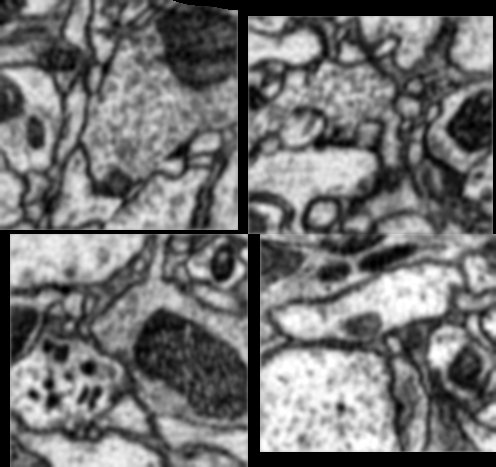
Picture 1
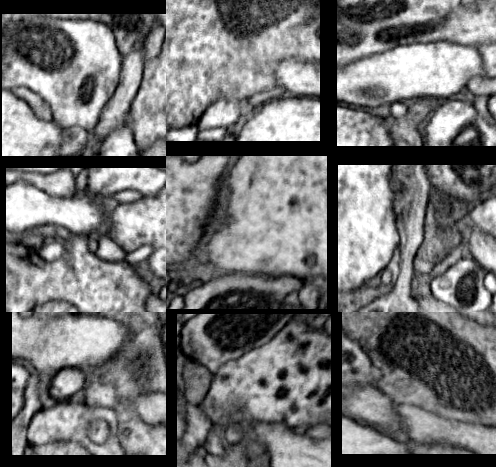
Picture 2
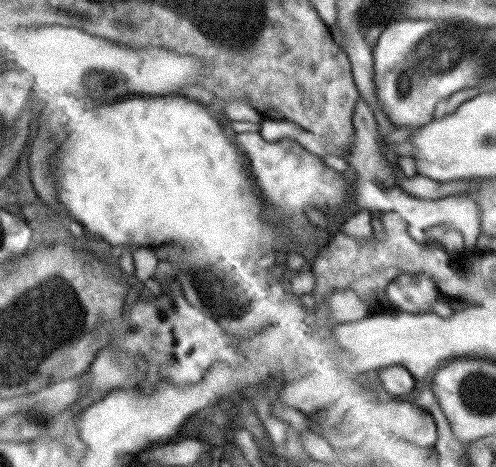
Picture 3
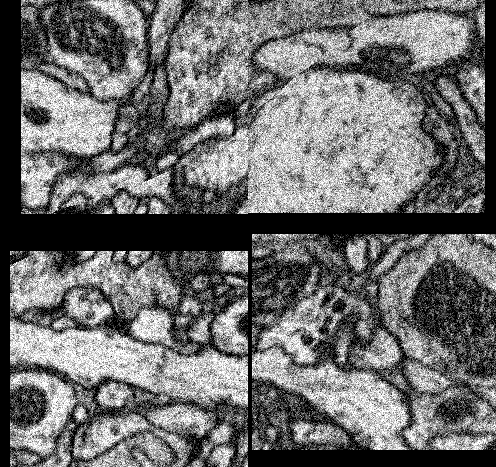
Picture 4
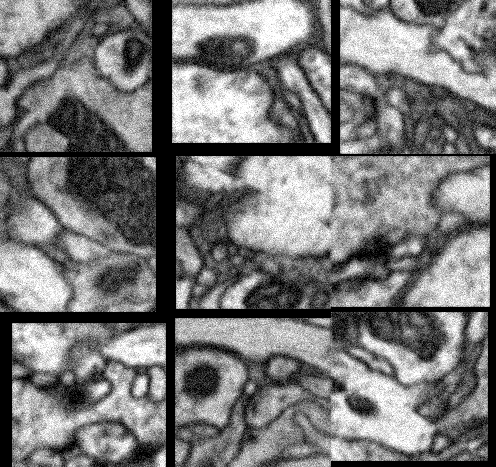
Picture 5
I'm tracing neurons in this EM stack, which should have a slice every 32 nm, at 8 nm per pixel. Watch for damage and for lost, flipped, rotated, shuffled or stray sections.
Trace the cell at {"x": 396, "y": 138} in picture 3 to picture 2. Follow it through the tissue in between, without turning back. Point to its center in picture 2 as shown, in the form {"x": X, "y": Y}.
{"x": 76, "y": 139}

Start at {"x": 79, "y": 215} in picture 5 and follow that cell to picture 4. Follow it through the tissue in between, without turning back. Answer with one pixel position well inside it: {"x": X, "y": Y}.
{"x": 489, "y": 320}

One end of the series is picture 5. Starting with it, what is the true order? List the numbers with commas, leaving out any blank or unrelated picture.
5, 4, 3, 1, 2

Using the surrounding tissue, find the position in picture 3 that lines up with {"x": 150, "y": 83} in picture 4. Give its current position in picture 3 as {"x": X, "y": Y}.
{"x": 370, "y": 110}

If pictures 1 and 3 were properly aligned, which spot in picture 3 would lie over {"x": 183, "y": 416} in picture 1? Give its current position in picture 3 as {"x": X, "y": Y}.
{"x": 44, "y": 383}

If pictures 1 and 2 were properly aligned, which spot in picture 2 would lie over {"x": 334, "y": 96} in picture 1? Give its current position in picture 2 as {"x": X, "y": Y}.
{"x": 90, "y": 290}

